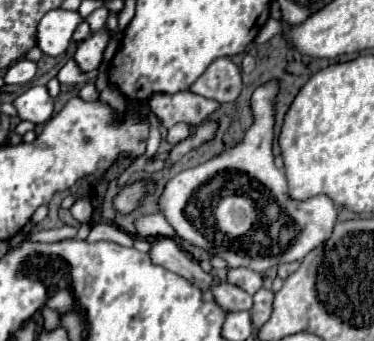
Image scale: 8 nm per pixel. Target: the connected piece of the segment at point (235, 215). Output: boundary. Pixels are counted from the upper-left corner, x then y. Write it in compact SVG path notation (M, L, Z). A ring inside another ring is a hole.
M271 81L255 89L251 99L251 109L255 113L255 123L245 133L245 139L233 149L213 157L207 163L185 169L175 175L161 197L161 211L171 227L187 239L189 243L207 249L209 253L227 261L229 267L249 267L257 273L267 271L289 261L301 261L309 251L321 247L333 233L337 223L337 205L327 195L317 195L307 201L295 201L287 193L285 173L273 163L273 97L277 93L277 83Z

